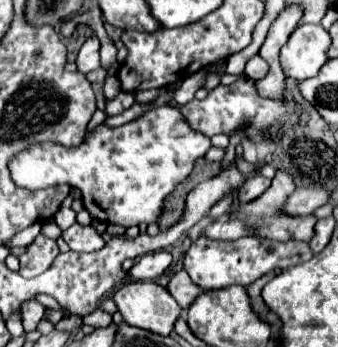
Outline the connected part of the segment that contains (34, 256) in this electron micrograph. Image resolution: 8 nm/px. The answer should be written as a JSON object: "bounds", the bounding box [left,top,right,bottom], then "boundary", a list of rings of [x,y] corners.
{"bounds":[19,234,59,276],"boundary":[[[39,234],[25,248],[25,254],[19,256],[19,262],[21,262],[19,274],[21,276],[37,276],[37,274],[45,272],[57,254],[59,254],[59,248],[57,248],[55,240],[47,238],[45,234]]]}

